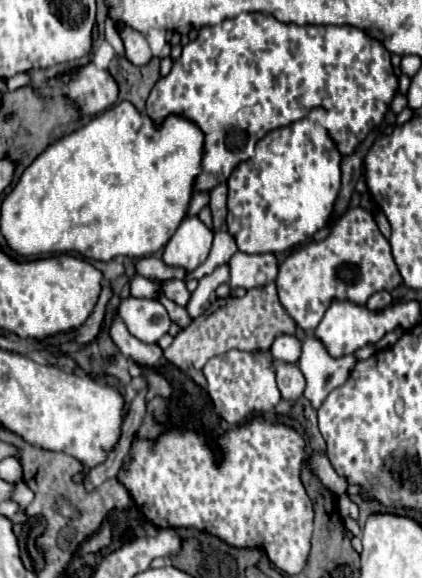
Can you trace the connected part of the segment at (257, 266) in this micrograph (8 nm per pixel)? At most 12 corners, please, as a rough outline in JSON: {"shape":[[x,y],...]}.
{"shape":[[272,252],[230,258],[232,288],[260,288],[276,280]]}

